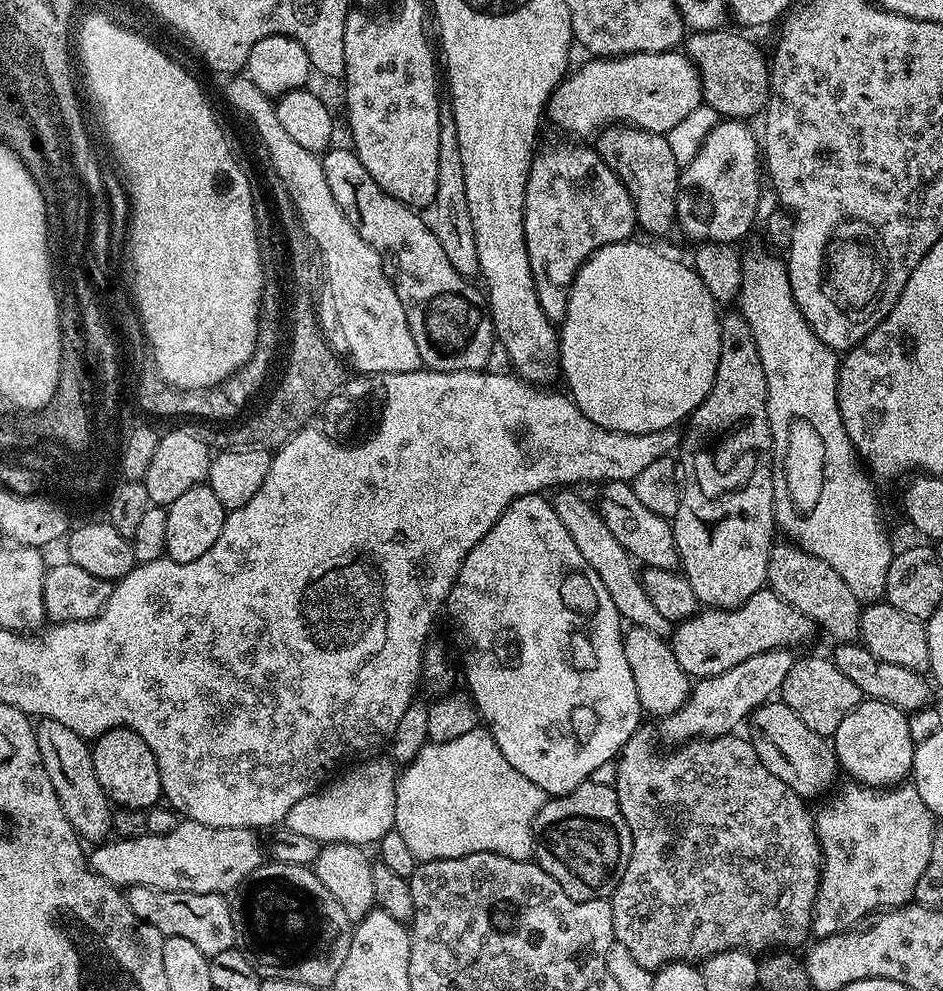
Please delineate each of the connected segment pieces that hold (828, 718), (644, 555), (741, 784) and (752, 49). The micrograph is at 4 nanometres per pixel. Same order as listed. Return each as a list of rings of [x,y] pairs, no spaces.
[[[827,655],[808,656],[793,662],[778,696],[782,703],[794,710],[794,714],[798,714],[798,718],[802,718],[802,722],[806,722],[806,726],[810,726],[810,730],[825,738],[835,737],[838,726],[842,726],[842,718],[858,707],[862,699],[858,686],[854,686]]]
[[[610,480],[601,488],[604,489],[600,492],[600,504],[598,500],[600,517],[606,522],[606,530],[610,530],[610,534],[622,542],[633,561],[639,562],[645,569],[677,571],[680,568],[680,555],[674,542],[671,523],[643,504],[638,499],[638,494],[634,494],[629,481]]]
[[[641,726],[622,746],[615,761],[618,806],[622,806],[622,818],[626,818],[626,826],[630,826],[632,849],[630,862],[626,866],[626,874],[622,874],[622,882],[618,882],[618,890],[610,897],[612,917],[614,918],[615,943],[626,946],[630,955],[642,966],[659,970],[666,964],[696,964],[711,958],[714,954],[725,952],[731,948],[743,948],[753,954],[764,954],[769,950],[792,950],[804,939],[809,939],[812,930],[812,914],[816,910],[816,895],[820,889],[820,844],[816,840],[816,826],[809,805],[786,782],[774,778],[766,766],[762,766],[762,758],[754,750],[751,739],[740,737],[740,734],[726,736],[709,736],[699,740],[673,747],[672,752],[664,752],[660,756],[660,748],[656,745],[657,737]]]
[[[715,28],[709,32],[691,33],[686,40],[686,55],[700,71],[703,103],[709,104],[717,117],[747,121],[748,116],[759,117],[768,106],[772,81],[770,60],[754,41],[728,31]]]

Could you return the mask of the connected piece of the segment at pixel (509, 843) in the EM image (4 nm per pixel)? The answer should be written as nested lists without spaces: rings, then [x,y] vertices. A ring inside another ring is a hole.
[[[478,727],[470,730],[470,734],[462,734],[462,738],[450,738],[450,742],[438,742],[437,744],[429,742],[425,744],[424,749],[418,754],[418,758],[414,758],[414,762],[407,765],[399,773],[396,782],[396,827],[394,830],[398,834],[402,834],[406,846],[410,846],[410,850],[414,850],[416,859],[420,862],[462,858],[466,854],[478,854],[479,852],[493,852],[494,854],[502,854],[506,858],[527,860],[534,852],[532,823],[538,814],[538,810],[542,810],[545,799],[544,791],[541,788],[534,786],[534,782],[530,782],[530,778],[522,778],[522,774],[518,774],[518,770],[514,770],[514,766],[510,766],[510,762],[506,762],[506,754],[502,754],[502,750],[498,750],[498,742],[494,742],[492,733],[483,727]]]

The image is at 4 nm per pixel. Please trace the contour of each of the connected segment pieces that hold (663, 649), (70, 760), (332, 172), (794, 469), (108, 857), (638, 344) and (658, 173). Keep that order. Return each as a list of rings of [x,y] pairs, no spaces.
[[[629,627],[624,632],[626,662],[630,662],[630,674],[634,674],[634,686],[638,689],[638,702],[645,713],[655,718],[674,714],[685,704],[692,692],[693,681],[678,666],[671,643],[665,637],[645,628]]]
[[[49,718],[41,719],[35,725],[35,730],[40,757],[44,763],[46,774],[50,778],[50,786],[54,786],[54,794],[58,794],[62,814],[66,814],[70,826],[76,831],[81,841],[107,841],[109,839],[108,831],[112,828],[114,808],[98,782],[98,774],[94,774],[94,762],[89,741],[74,734],[74,730],[70,730],[70,726],[62,726],[62,722]]]
[[[333,146],[320,156],[320,161],[322,174],[326,174],[326,182],[330,182],[330,194],[334,194],[334,202],[338,202],[350,226],[354,226],[360,237],[378,253],[384,271],[392,277],[392,285],[406,310],[406,322],[410,322],[410,334],[414,334],[423,367],[433,372],[479,372],[487,369],[492,347],[495,349],[498,341],[485,293],[477,285],[476,289],[469,277],[454,270],[450,258],[446,258],[446,250],[442,250],[442,242],[438,242],[433,225],[429,221],[427,224],[417,209],[386,194],[382,186],[370,178],[370,170],[362,166],[351,147]]]
[[[765,251],[757,256],[743,257],[744,273],[738,311],[746,318],[750,334],[754,334],[758,358],[762,358],[762,370],[766,374],[774,457],[772,485],[776,526],[781,533],[785,532],[783,535],[793,544],[826,562],[850,586],[851,593],[860,600],[861,605],[874,604],[884,600],[886,570],[892,561],[894,547],[888,541],[884,524],[880,521],[880,504],[872,489],[873,481],[856,455],[856,447],[850,442],[842,422],[836,393],[840,360],[837,353],[822,343],[814,330],[810,330],[802,310],[798,310],[798,302],[794,302],[790,290],[787,263],[779,255]]]
[[[184,818],[177,823],[170,834],[161,836],[128,836],[125,840],[113,839],[111,842],[101,843],[93,847],[90,852],[90,867],[97,872],[103,880],[127,890],[134,886],[157,888],[163,892],[193,892],[194,894],[221,894],[235,893],[236,889],[244,883],[244,879],[255,868],[259,868],[266,860],[266,848],[260,845],[260,840],[251,828],[215,828],[202,826],[202,822]]]
[[[636,243],[599,248],[576,271],[566,318],[558,328],[560,370],[568,383],[567,395],[590,422],[615,432],[650,434],[687,421],[710,394],[720,357],[721,313],[695,268],[671,260],[648,244]]]
[[[617,124],[603,129],[595,137],[594,147],[606,166],[614,170],[622,186],[626,186],[636,207],[636,223],[641,229],[645,228],[652,236],[664,236],[677,227],[676,195],[682,191],[682,165],[674,158],[665,133]]]

